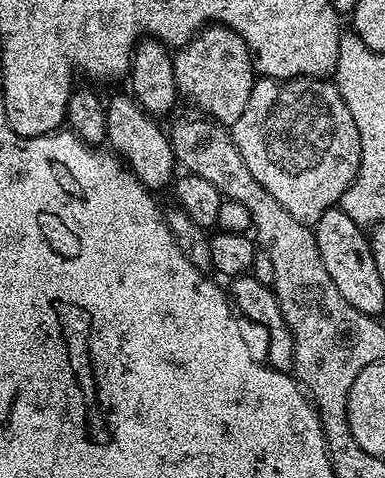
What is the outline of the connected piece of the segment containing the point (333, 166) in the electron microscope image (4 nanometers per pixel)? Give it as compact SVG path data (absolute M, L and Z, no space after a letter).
M260 76L252 87L245 111L230 126L229 132L241 151L241 159L245 159L245 167L253 171L253 179L257 179L261 187L265 187L265 191L302 225L314 227L323 212L342 197L359 170L361 143L357 123L353 123L353 115L349 115L349 107L345 107L338 87L321 77L290 77L288 81L277 81Z

